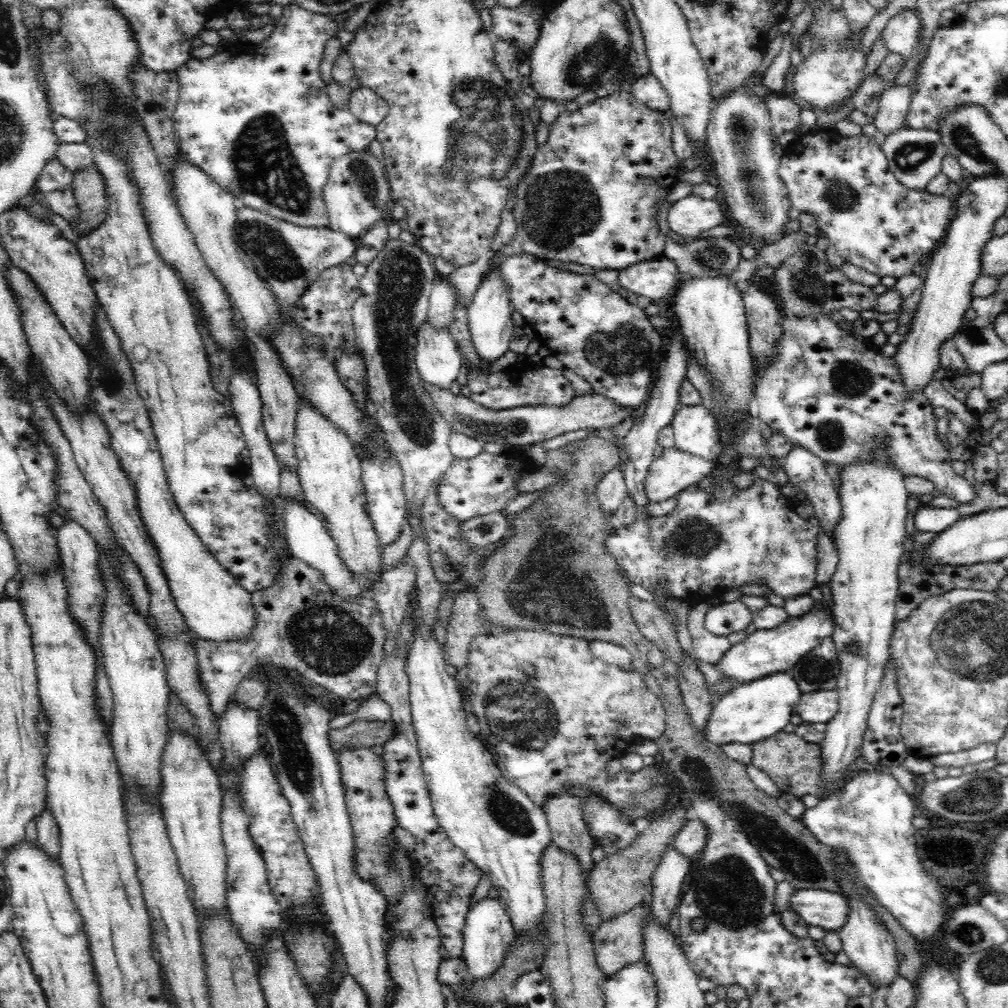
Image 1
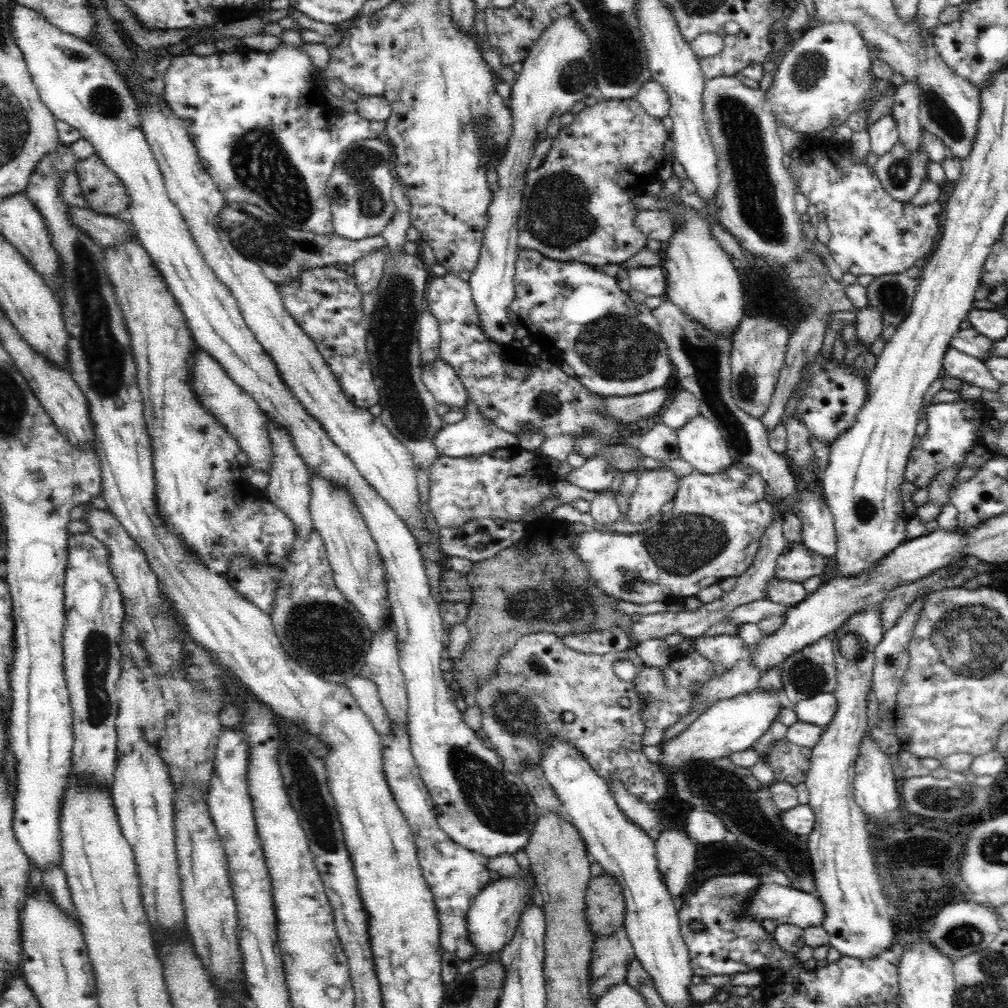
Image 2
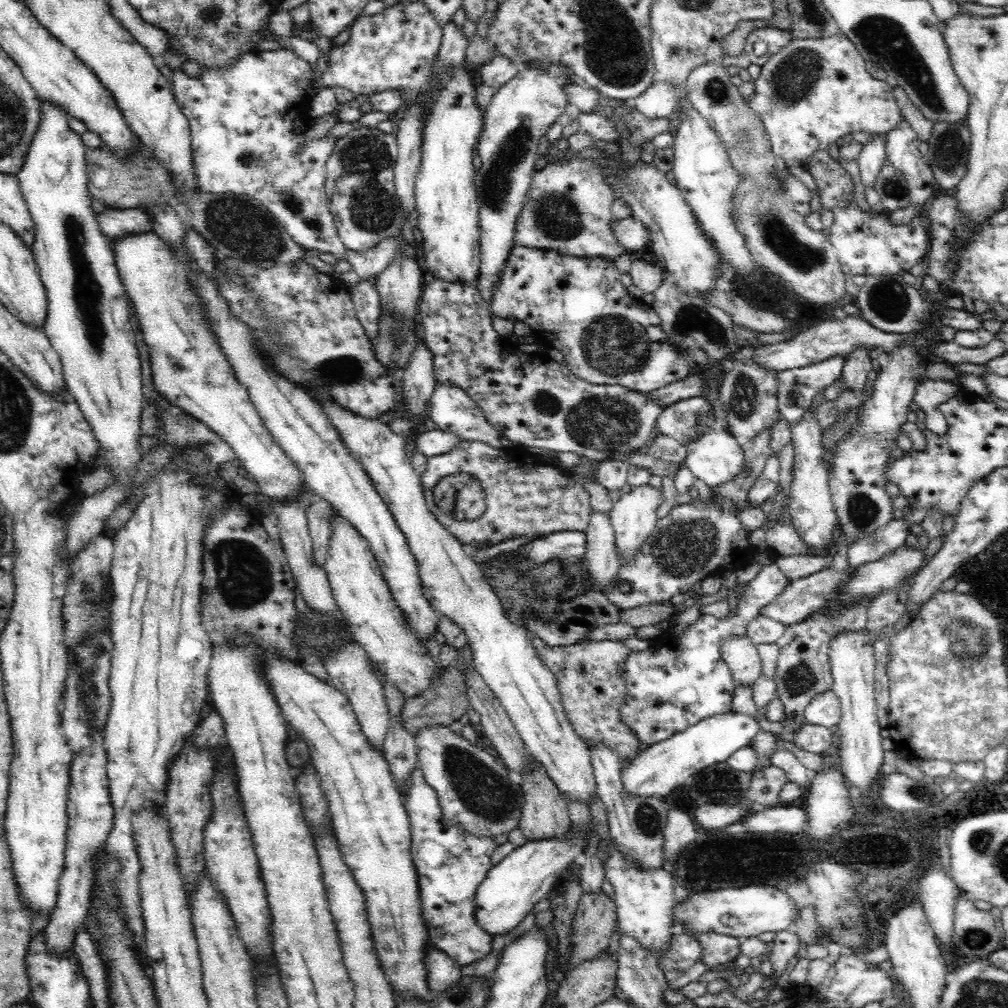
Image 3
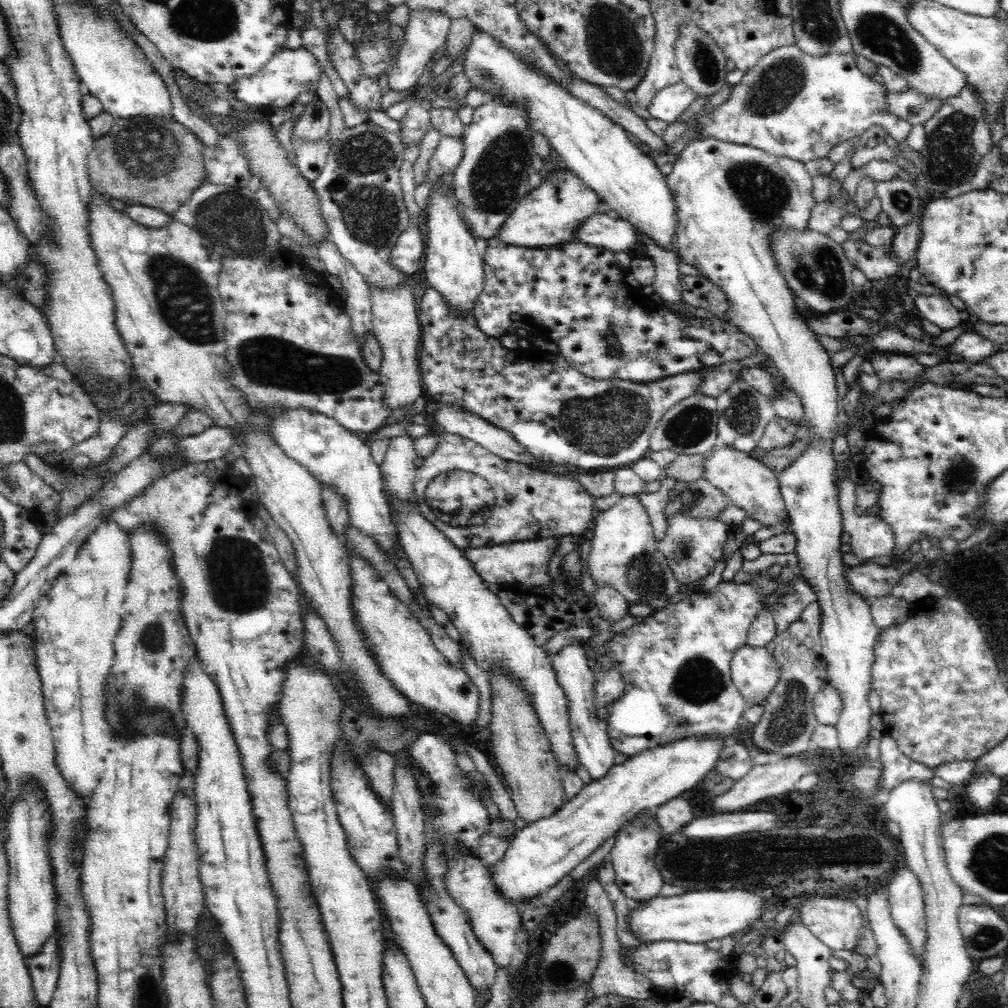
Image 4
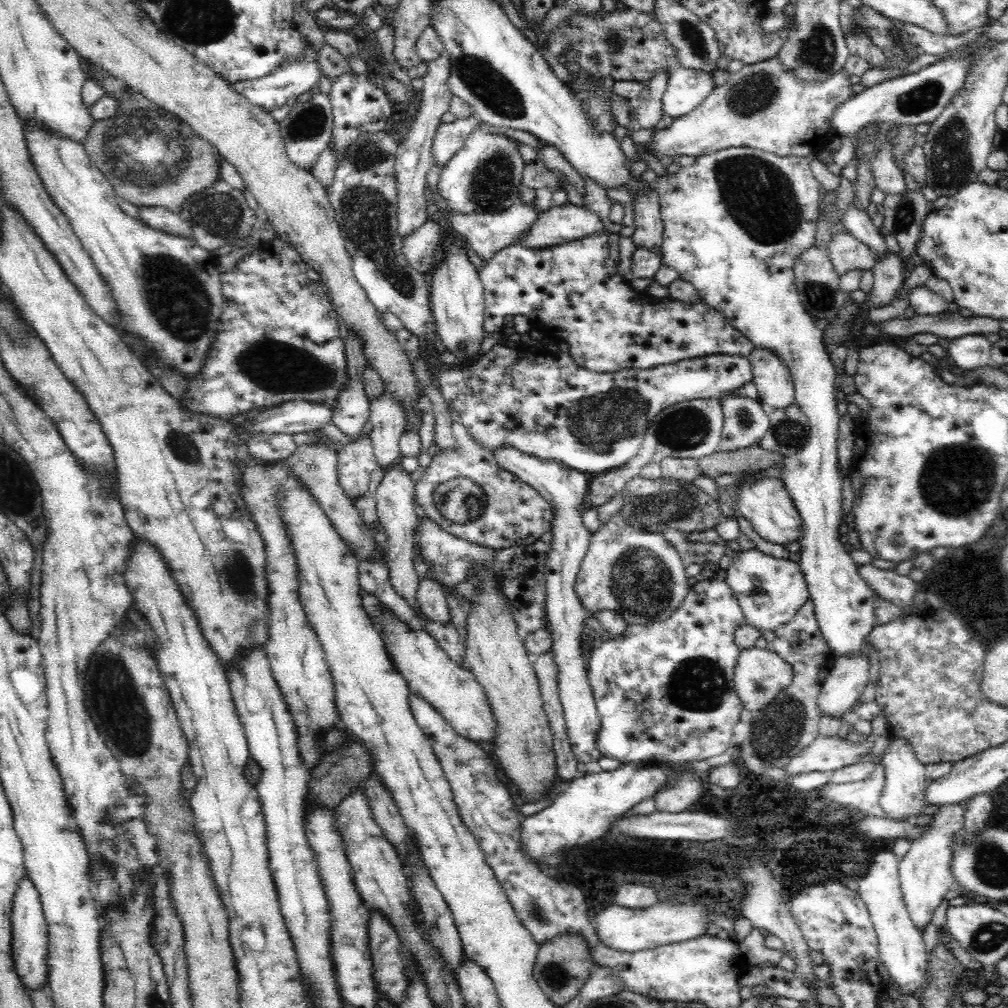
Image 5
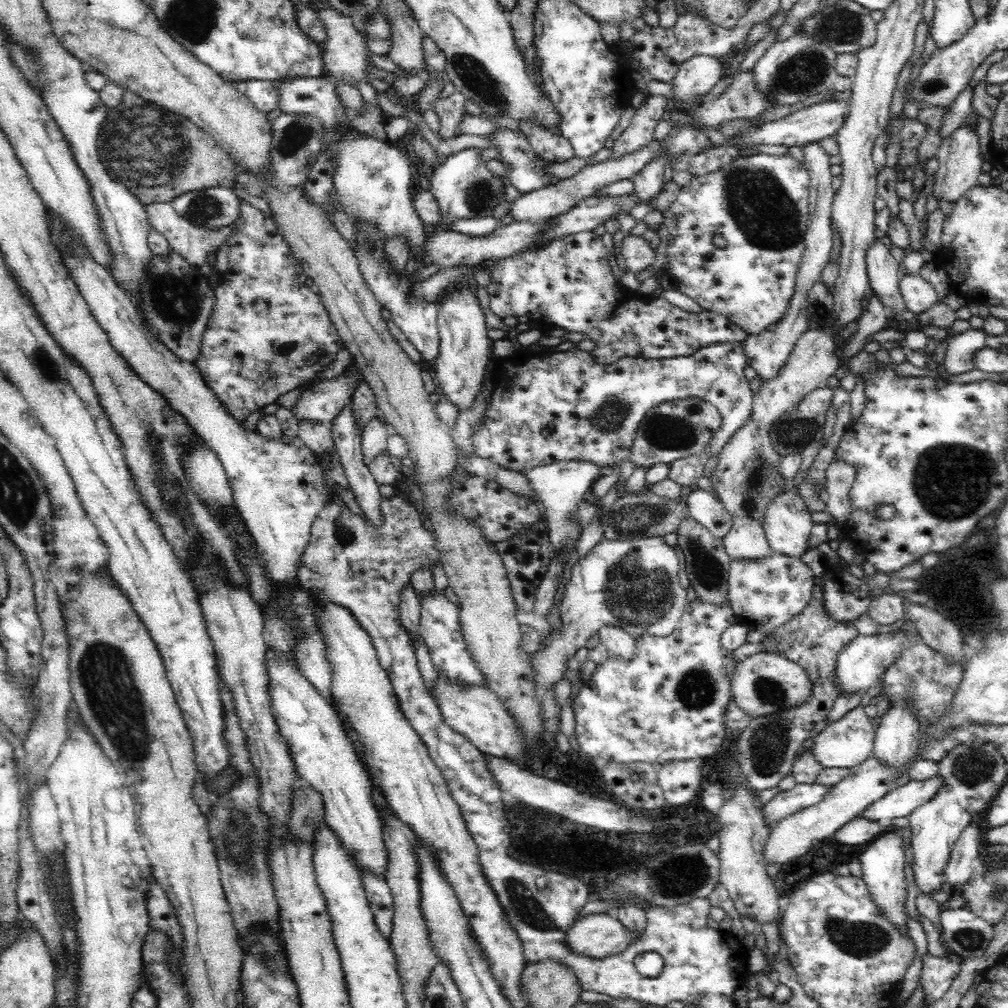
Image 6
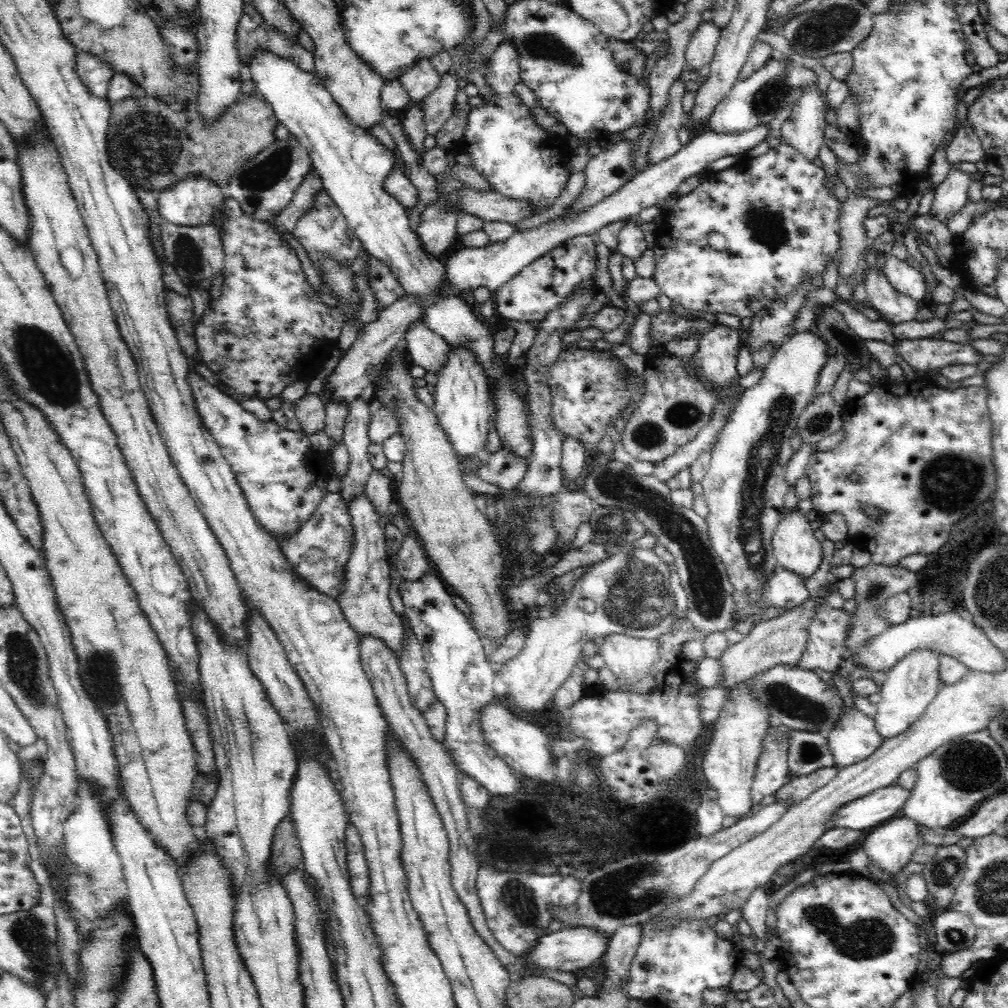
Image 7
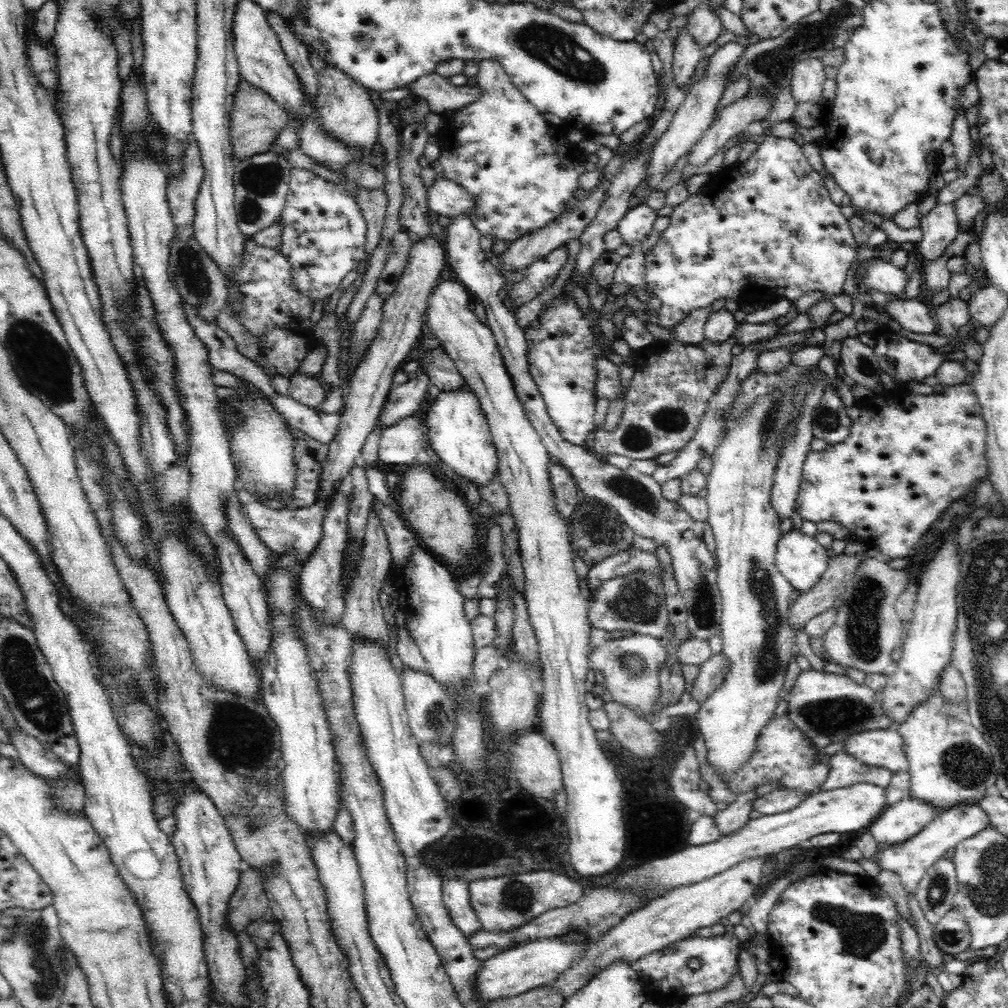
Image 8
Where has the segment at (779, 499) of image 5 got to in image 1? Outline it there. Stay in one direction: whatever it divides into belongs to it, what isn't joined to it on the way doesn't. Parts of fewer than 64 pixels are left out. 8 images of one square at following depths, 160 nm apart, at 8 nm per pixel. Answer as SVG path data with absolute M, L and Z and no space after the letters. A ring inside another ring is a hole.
M701 404L678 407L670 425L677 449L716 463L722 442L712 413Z

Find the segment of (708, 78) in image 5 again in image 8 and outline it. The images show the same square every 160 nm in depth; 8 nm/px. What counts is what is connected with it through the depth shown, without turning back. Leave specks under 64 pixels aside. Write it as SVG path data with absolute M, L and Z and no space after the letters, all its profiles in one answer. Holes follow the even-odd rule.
M704 4L698 5L688 13L686 22L689 33L702 46L713 44L722 32L720 19Z

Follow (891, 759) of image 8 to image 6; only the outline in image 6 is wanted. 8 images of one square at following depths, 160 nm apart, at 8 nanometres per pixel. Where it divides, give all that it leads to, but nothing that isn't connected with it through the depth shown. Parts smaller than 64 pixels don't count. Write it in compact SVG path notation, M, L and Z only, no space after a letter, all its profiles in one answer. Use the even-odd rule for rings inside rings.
M858 706L842 719L832 722L827 728L813 736L813 755L823 768L855 768L873 754L875 730L873 722Z

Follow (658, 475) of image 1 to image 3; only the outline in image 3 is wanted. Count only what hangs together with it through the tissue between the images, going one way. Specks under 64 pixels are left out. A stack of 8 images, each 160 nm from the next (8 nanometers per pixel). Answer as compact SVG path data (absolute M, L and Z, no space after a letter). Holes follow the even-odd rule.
M650 485L632 487L628 493L619 492L619 499L614 502L608 514L608 521L612 525L614 549L616 549L620 566L633 563L639 555L645 540L650 536L652 529L659 520L656 515L656 508L660 502L662 502L662 491L658 491Z

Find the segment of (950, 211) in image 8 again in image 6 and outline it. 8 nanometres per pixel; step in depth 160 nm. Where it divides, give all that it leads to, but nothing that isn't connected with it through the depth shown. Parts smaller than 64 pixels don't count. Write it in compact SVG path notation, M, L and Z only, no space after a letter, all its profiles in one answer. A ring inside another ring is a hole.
M965 125L958 128L950 138L942 140L944 143L936 154L936 160L940 163L933 190L933 197L936 202L944 200L953 204L956 199L962 198L970 190L970 187L976 186L978 178L983 174L981 172L983 161L977 130L969 130L965 128Z

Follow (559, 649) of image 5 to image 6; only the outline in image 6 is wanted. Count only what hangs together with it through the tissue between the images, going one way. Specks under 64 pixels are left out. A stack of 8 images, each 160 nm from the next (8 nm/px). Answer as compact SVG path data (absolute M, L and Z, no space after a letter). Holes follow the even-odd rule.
M562 460L525 472L543 508L543 518L549 529L549 541L553 550L569 548L570 553L574 552L574 544L583 528L570 521L570 514L576 510L580 498L587 498L593 483L602 472L604 471L600 466L587 460Z

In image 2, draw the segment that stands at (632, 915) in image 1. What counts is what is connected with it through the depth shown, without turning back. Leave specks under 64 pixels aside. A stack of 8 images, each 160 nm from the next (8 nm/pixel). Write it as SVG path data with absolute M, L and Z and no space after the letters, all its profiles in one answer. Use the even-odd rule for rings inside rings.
M617 929L611 937L595 937L591 956L591 996L598 1000L613 985L624 981L635 952L626 929Z

